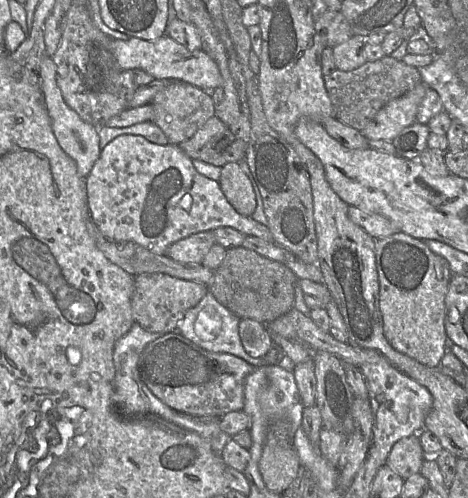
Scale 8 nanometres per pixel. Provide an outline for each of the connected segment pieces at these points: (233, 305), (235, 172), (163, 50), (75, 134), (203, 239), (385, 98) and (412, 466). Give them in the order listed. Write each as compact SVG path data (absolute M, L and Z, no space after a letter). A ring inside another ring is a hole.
M240 246L226 249L223 261L207 287L215 299L239 319L248 318L267 324L294 307L298 280L285 264Z
M229 162L221 167L219 184L232 207L243 216L251 216L256 208L255 193L237 162Z
M167 35L153 41L138 38L128 40L111 40L112 51L117 65L124 70L140 69L153 76L154 79L173 79L186 82L206 92L219 87L223 78L215 61L202 49L190 51L182 44L175 42Z
M44 54L40 63L40 78L44 105L51 119L53 133L60 147L75 161L80 176L86 178L101 153L99 135L97 133L98 128L83 121L80 116L66 104L61 90L57 85L56 65L52 58L48 57L46 54Z
M212 230L198 232L171 244L165 255L180 263L202 264L204 255L215 243Z
M385 55L379 60L367 61L351 71L336 69L330 75L324 76L324 82L334 109L334 117L361 131L384 105L412 90L422 82L422 78L416 67Z
M418 434L404 437L397 441L386 459L386 465L404 480L420 473L425 453Z

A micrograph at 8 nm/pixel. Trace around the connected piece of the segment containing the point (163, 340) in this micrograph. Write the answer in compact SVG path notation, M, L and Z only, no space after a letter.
M177 331L165 333L149 343L138 360L142 382L161 402L194 417L223 417L244 406L245 378L255 367L229 353L207 351Z

